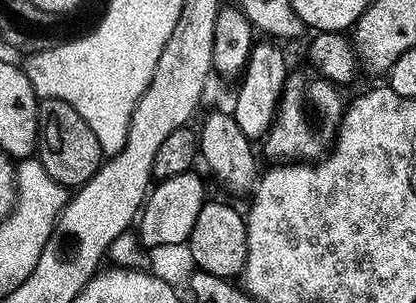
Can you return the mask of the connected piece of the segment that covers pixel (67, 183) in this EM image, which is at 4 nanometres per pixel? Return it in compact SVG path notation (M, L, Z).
M41 99L37 104L37 149L36 158L41 160L43 169L51 173L59 185L66 189L82 187L92 175L101 168L103 152L99 137L91 133L91 125L67 105L67 101Z

